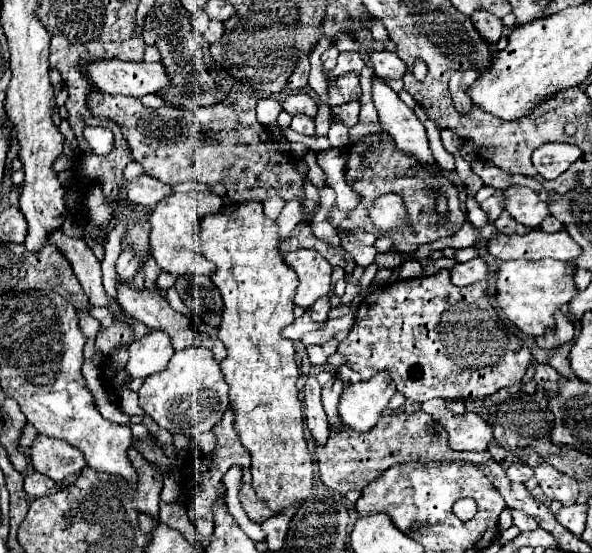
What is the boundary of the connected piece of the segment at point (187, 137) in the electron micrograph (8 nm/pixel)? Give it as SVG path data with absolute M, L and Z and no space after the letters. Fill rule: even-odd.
M91 93L87 105L97 117L113 119L123 127L123 135L129 143L133 159L145 167L149 177L163 183L221 183L227 195L235 203L265 201L279 197L283 201L299 199L305 207L305 193L301 191L301 175L291 165L289 155L273 151L273 141L263 141L259 131L267 131L255 117L257 97L251 93L231 93L237 101L235 107L211 105L195 111L163 105L159 109L147 109L135 97Z

